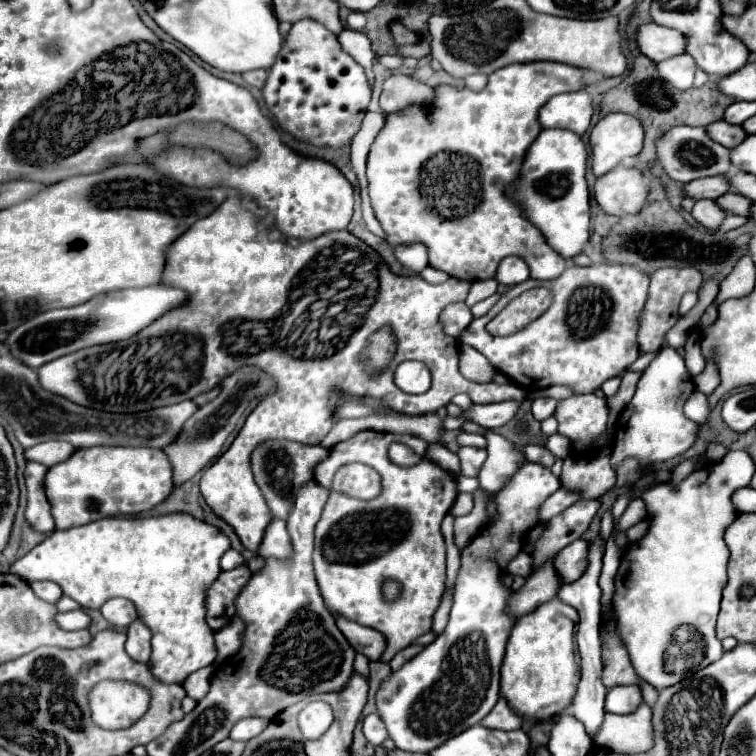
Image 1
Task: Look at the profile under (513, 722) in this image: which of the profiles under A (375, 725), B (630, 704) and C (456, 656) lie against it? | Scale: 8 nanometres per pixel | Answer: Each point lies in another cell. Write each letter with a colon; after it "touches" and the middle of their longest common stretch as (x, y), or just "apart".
A: apart
B: apart
C: touches (491, 709)

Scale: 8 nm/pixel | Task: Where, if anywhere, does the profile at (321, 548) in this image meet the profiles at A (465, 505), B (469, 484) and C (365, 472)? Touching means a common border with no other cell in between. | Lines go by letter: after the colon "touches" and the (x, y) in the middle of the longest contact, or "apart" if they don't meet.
A: touches (453, 502)
B: touches (456, 486)
C: touches (355, 497)

